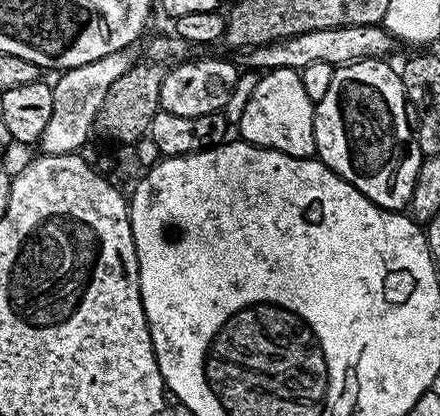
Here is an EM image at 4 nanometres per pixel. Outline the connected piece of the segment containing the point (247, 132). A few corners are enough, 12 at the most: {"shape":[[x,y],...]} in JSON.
{"shape":[[266,70],[240,138],[316,156],[314,106],[300,71]]}

